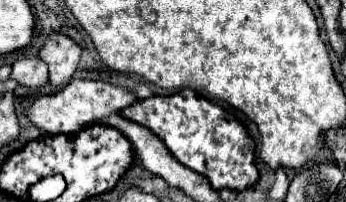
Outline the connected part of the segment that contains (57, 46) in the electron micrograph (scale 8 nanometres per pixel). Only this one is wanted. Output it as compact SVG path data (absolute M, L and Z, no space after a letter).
M51 33L45 39L39 57L49 65L49 83L61 87L73 79L81 57L81 47L61 33Z

